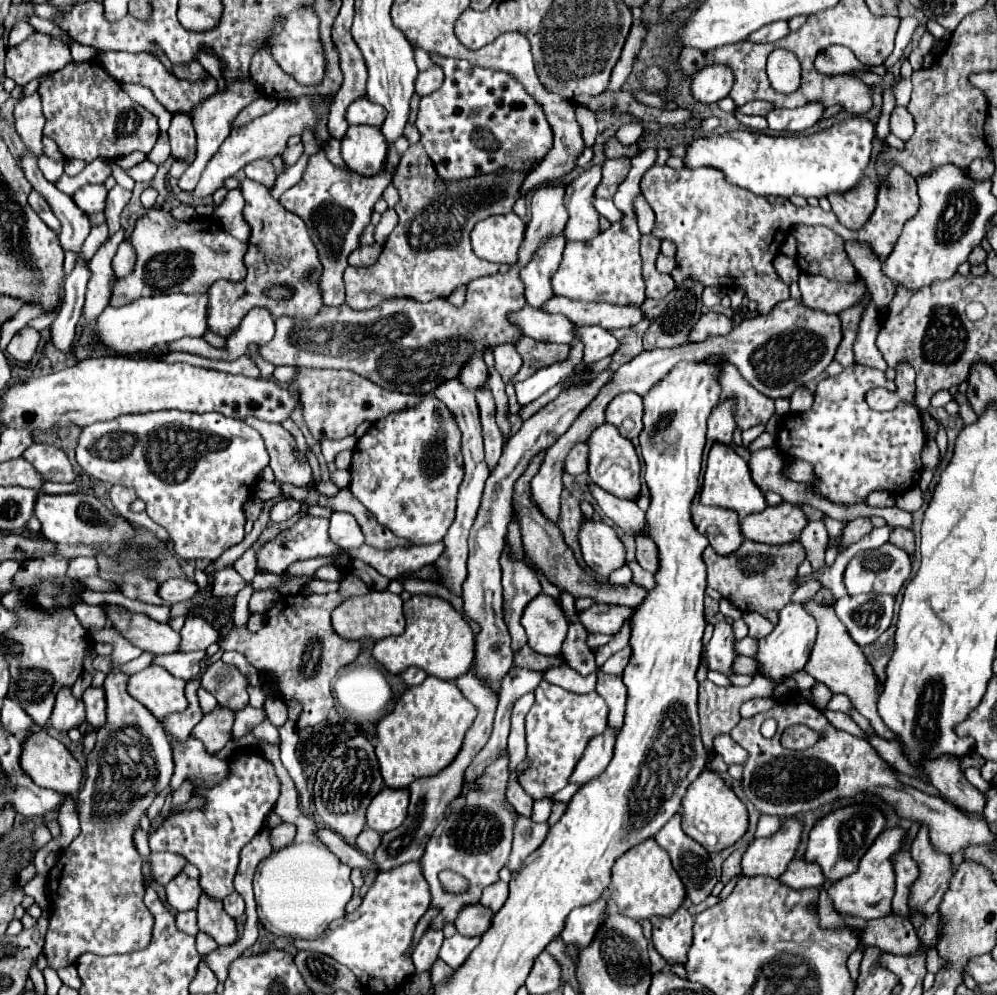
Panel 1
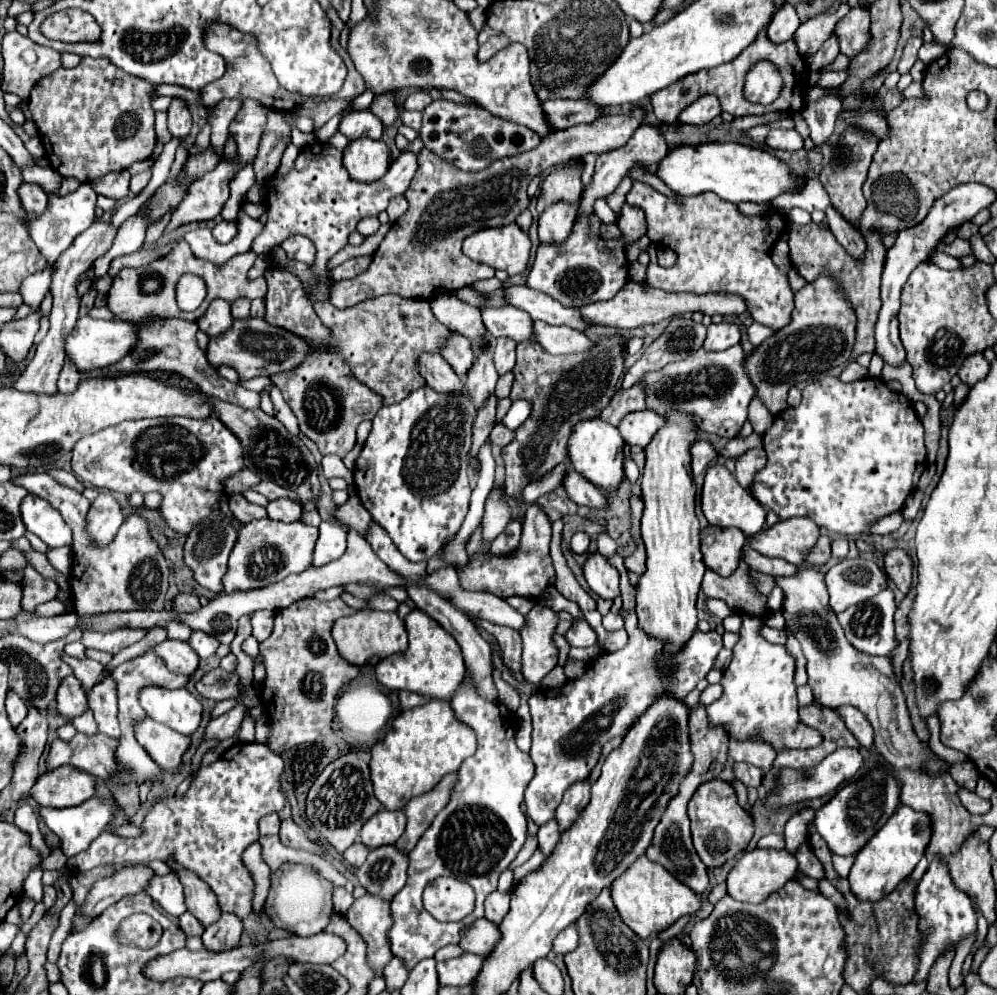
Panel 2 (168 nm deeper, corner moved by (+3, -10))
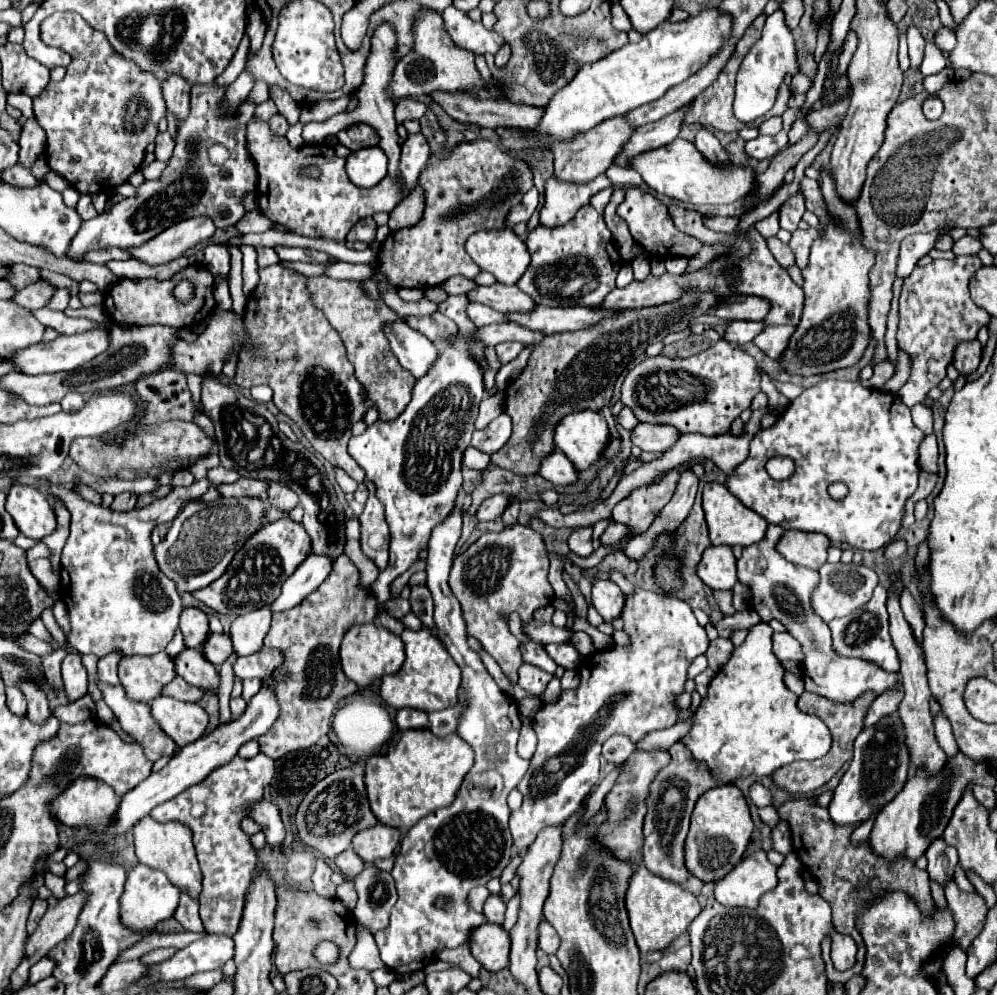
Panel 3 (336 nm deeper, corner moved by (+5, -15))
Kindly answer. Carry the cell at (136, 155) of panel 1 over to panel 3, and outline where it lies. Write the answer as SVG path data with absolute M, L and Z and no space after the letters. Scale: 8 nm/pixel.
M30 118L26 120L26 124L22 126L22 134L20 134L20 158L18 162L22 166L32 168L34 160L44 152L44 144L46 144L46 132L44 128L40 128L40 124Z

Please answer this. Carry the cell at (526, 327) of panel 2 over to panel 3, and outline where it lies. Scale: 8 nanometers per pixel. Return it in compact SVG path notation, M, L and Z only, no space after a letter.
M468 304L468 318L476 324L476 326L488 326L494 322L506 322L502 312L496 312L484 304Z

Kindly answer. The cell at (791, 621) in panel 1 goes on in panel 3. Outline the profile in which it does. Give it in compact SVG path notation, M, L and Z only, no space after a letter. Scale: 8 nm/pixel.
M756 624L750 628L742 646L734 648L730 660L716 672L708 684L708 694L702 698L696 714L692 716L692 728L680 742L690 750L694 762L704 762L708 772L718 784L730 784L736 778L746 776L770 776L780 766L796 760L816 760L830 750L830 730L820 718L810 718L796 706L798 696L784 684L784 668L772 652L772 628L768 624Z

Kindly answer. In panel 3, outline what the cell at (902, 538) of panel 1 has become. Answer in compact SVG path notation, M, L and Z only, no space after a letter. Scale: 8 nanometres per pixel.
M908 590L902 592L902 598L900 598L900 604L902 604L902 610L904 610L904 616L906 616L906 622L910 624L912 632L914 632L914 638L918 640L918 644L922 642L922 628L924 628L924 618L922 618L922 610L918 606L918 602L912 598L912 594Z

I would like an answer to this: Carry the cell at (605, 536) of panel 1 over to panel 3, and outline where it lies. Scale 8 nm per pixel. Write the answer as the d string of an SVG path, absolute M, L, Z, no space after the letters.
M594 580L592 582L592 606L604 618L604 622L612 622L622 614L626 596L622 590L610 580Z

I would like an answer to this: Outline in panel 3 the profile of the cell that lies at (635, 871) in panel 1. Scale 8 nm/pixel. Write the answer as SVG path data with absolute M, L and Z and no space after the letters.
M640 866L628 886L626 892L626 910L630 916L630 926L638 944L638 950L642 954L656 952L656 950L666 950L678 936L682 936L690 922L700 914L702 906L690 890L684 886L664 880L652 872L648 872L644 866Z

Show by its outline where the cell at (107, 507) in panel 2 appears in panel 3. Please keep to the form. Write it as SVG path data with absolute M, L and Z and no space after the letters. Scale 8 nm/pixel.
M122 492L122 494L118 494L114 498L114 502L112 502L110 508L126 512L126 510L132 510L136 506L136 502L138 502L138 494L134 494L134 492Z

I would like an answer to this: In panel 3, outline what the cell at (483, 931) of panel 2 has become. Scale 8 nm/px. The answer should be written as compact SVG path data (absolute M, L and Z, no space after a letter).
M482 924L470 936L474 958L490 972L504 970L510 954L510 934L498 924Z

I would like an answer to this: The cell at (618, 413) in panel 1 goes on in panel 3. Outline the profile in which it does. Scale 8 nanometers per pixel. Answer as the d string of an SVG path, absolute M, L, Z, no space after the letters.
M638 424L632 430L632 444L636 444L638 448L646 450L646 452L666 452L668 448L672 448L672 444L676 444L680 432L672 426L660 426L660 424Z

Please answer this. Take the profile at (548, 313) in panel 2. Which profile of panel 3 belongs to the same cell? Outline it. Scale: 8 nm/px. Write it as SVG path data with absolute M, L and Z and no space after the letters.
M492 284L492 286L478 286L470 290L468 294L470 302L486 304L498 312L530 312L534 308L534 300L520 292L518 286L504 286L504 284Z

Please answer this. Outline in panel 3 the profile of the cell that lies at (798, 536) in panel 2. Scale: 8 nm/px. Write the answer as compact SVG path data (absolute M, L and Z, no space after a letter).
M786 530L778 542L778 552L792 564L818 570L828 558L830 540L824 534Z

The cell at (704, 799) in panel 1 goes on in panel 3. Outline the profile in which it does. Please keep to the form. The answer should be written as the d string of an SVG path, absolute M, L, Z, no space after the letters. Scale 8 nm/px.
M724 784L708 790L704 796L698 798L690 832L686 836L684 846L684 864L692 876L706 882L718 882L726 876L744 856L750 838L754 832L754 822L750 816L750 808L742 796L742 792L734 784Z

